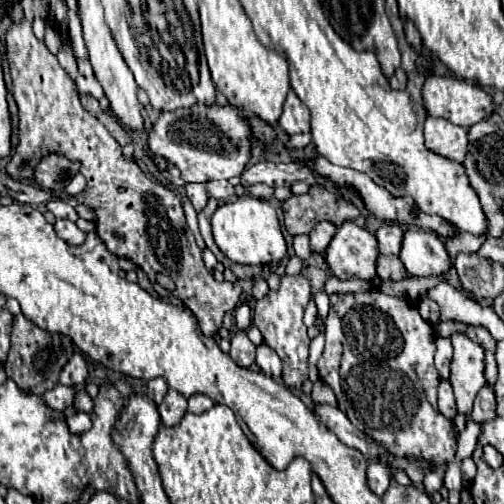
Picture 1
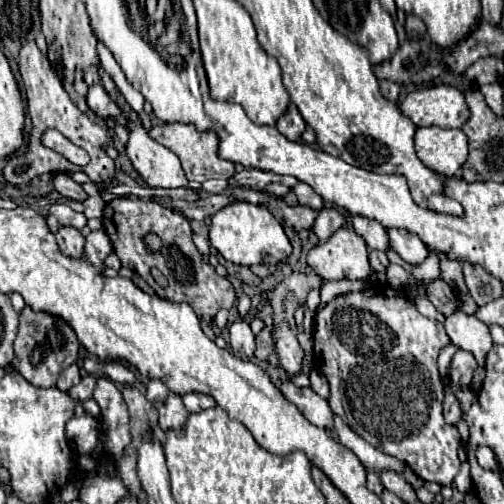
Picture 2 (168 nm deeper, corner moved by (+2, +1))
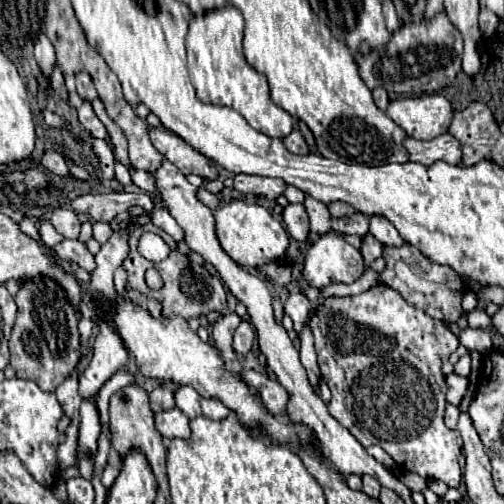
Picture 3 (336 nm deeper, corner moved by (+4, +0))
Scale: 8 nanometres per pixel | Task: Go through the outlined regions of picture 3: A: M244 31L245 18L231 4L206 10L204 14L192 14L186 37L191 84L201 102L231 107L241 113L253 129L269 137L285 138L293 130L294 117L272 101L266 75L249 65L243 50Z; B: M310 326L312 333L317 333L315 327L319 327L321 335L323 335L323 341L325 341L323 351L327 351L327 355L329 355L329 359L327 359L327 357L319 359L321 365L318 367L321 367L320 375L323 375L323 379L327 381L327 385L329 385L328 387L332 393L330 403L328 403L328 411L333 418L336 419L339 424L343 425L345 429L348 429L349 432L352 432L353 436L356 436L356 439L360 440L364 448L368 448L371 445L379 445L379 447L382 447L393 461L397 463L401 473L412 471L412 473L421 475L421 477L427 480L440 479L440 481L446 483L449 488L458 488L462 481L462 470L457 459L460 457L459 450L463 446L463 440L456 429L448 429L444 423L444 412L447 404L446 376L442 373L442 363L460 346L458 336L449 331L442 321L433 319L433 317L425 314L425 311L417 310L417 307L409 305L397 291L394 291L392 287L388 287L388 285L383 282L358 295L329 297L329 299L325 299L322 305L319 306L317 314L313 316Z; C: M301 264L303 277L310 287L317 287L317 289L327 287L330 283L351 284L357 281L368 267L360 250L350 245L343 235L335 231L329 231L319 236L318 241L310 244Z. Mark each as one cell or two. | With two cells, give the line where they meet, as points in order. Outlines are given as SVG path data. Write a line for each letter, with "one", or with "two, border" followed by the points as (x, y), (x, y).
A: one
B: one
C: one

